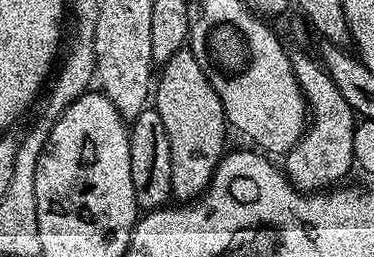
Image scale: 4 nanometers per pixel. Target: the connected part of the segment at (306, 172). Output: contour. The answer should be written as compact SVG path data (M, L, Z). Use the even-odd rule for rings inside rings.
M293 49L289 51L289 60L295 81L299 81L299 89L305 98L307 126L297 144L284 156L283 170L297 190L312 193L340 184L344 180L341 178L349 170L354 170L355 116L351 105L347 105L343 93L339 93L339 88L335 86L335 81L331 81L314 56L312 59L307 52Z

